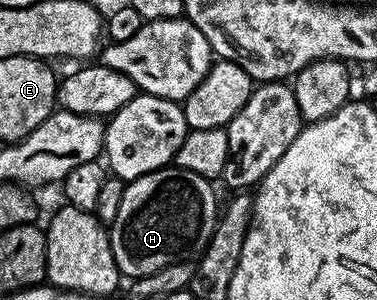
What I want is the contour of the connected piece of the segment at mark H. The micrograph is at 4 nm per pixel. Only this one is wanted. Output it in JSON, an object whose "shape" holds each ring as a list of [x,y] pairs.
{"shape":[[[176,165],[161,167],[138,179],[128,180],[125,183],[123,202],[119,205],[119,214],[108,228],[111,253],[122,276],[130,280],[142,279],[172,263],[193,261],[204,255],[219,218],[219,203],[217,207],[217,195],[213,192],[213,186],[210,180],[199,177],[199,173],[185,171]]]}

